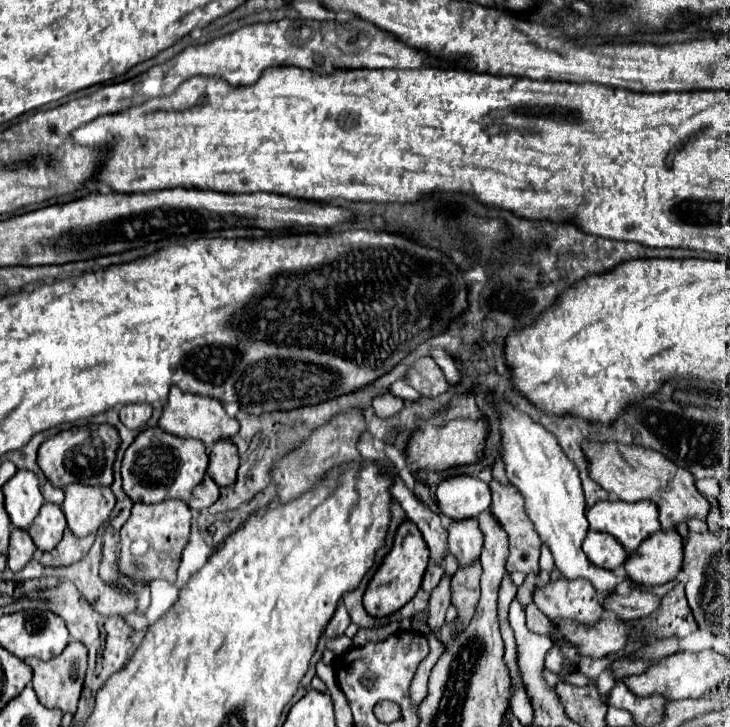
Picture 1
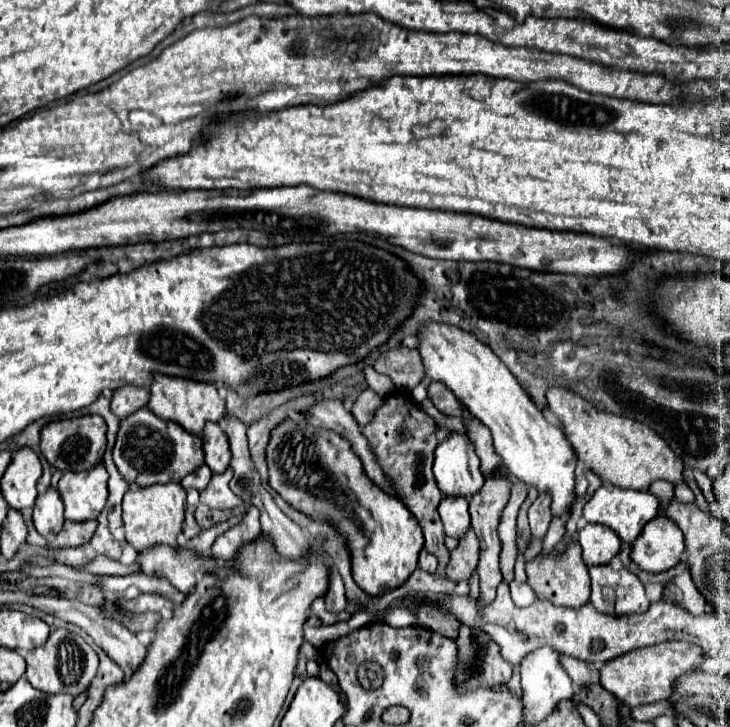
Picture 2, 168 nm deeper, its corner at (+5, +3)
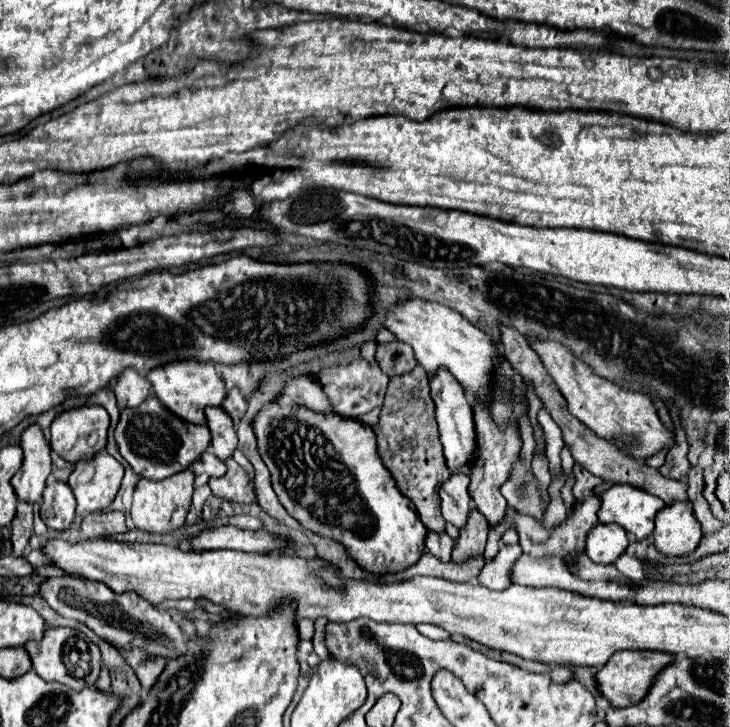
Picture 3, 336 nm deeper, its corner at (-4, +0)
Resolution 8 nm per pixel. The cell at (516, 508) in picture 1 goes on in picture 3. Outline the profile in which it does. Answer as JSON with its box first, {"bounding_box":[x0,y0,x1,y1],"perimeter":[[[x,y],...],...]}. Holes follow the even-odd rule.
{"bounding_box":[375,340,417,376],"perimeter":[[[397,340],[387,342],[387,344],[379,344],[375,358],[379,362],[379,368],[387,376],[397,376],[397,374],[409,372],[417,364],[417,360],[411,352],[411,346],[403,344],[403,342],[397,342]]]}

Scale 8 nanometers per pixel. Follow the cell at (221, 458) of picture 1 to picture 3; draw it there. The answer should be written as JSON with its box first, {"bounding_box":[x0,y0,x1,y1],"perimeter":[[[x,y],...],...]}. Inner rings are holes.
{"bounding_box":[205,406,237,460],"perimeter":[[[221,406],[207,408],[205,416],[207,416],[207,426],[211,430],[211,436],[213,436],[211,450],[221,460],[227,460],[233,454],[233,450],[237,448],[237,436],[235,436],[233,420]]]}

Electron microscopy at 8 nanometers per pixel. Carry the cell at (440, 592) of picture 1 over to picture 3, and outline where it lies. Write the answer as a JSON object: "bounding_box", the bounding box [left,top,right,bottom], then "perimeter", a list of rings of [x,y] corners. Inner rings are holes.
{"bounding_box":[373,364,451,532],"perimeter":[[[417,364],[411,372],[393,376],[389,380],[389,390],[385,396],[381,418],[373,426],[373,432],[377,436],[379,456],[393,474],[399,492],[403,492],[403,496],[407,496],[415,504],[419,518],[427,530],[443,532],[445,520],[441,516],[437,490],[439,484],[443,484],[451,476],[451,470],[445,464],[439,428],[435,420],[435,404],[429,396],[427,372],[421,364]]]}

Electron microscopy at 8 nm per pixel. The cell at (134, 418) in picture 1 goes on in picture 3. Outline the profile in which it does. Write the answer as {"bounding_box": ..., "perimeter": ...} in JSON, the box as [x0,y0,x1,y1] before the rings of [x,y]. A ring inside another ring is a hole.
{"bounding_box":[113,368,151,408],"perimeter":[[[127,368],[127,372],[119,374],[113,392],[117,396],[119,408],[135,408],[151,394],[151,384],[145,376],[141,376],[133,368]]]}

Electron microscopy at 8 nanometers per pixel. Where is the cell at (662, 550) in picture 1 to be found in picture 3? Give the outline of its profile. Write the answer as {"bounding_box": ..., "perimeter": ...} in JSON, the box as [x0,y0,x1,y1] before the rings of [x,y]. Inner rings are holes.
{"bounding_box":[655,502,701,556],"perimeter":[[[673,502],[661,508],[655,516],[655,546],[665,556],[687,556],[701,540],[701,524],[685,502]]]}

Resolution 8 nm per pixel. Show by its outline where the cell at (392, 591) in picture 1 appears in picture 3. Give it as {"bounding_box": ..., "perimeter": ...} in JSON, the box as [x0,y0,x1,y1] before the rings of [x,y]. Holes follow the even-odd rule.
{"bounding_box":[253,404,427,574],"perimeter":[[[267,404],[253,420],[259,454],[271,472],[273,490],[283,508],[311,532],[341,542],[367,572],[385,574],[399,572],[413,566],[425,550],[427,528],[419,520],[415,506],[395,486],[391,472],[383,466],[377,454],[377,440],[369,424],[361,420],[347,420],[335,412],[319,414],[303,406],[281,408],[281,404]]]}

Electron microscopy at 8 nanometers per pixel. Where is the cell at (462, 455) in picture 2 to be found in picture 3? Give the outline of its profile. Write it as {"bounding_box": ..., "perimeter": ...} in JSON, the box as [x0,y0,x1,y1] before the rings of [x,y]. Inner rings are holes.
{"bounding_box":[429,368,475,472],"perimeter":[[[437,368],[435,376],[431,376],[429,386],[431,386],[431,398],[437,404],[437,422],[439,422],[447,466],[449,470],[455,472],[461,466],[467,466],[475,452],[475,424],[471,420],[471,400],[467,398],[463,386],[459,386],[459,382],[445,368]]]}

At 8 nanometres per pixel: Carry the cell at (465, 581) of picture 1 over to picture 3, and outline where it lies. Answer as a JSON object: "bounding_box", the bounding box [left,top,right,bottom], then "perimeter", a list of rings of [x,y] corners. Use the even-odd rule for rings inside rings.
{"bounding_box":[451,508,489,562],"perimeter":[[[473,508],[469,512],[467,524],[459,530],[459,536],[455,540],[451,558],[455,562],[463,562],[463,560],[467,560],[471,556],[483,554],[485,540],[487,540],[487,532],[489,532],[489,524],[487,524],[485,516],[477,508]]]}

